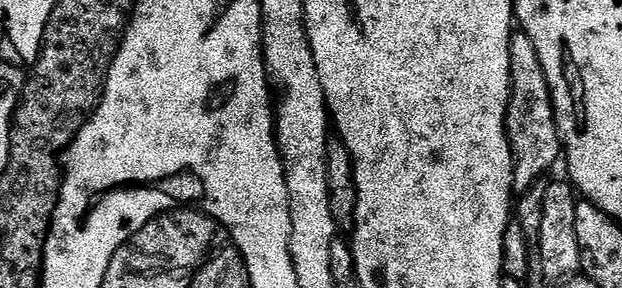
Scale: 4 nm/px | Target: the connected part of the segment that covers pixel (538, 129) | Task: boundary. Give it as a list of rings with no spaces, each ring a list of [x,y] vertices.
[[[520,30],[509,40],[511,70],[509,71],[509,109],[505,112],[505,131],[509,134],[509,149],[513,152],[513,190],[522,194],[542,183],[544,177],[562,159],[563,149],[557,133],[553,95],[543,74],[543,62],[535,50],[535,42]]]

